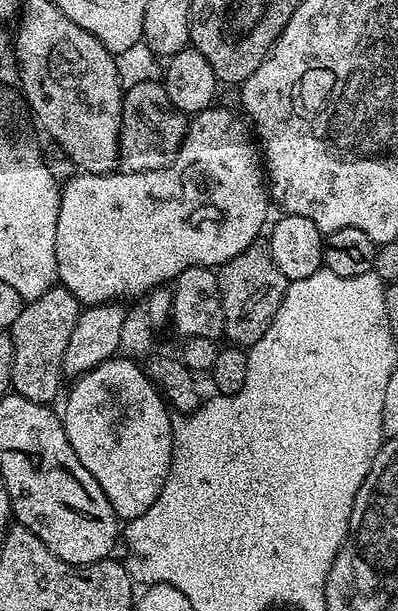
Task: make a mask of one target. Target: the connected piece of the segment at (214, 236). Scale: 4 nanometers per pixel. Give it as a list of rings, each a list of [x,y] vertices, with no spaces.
[[[212,106],[203,112],[194,113],[187,125],[187,137],[183,139],[177,158],[169,166],[156,172],[129,172],[116,170],[105,174],[79,172],[68,184],[62,185],[59,193],[59,213],[57,214],[57,280],[62,287],[68,288],[77,297],[80,305],[110,304],[126,301],[126,296],[139,296],[151,293],[160,285],[170,285],[176,276],[190,268],[210,268],[229,262],[241,250],[260,239],[259,231],[268,223],[267,204],[269,205],[269,185],[265,179],[265,165],[261,159],[261,149],[242,115],[234,116],[227,108]]]

